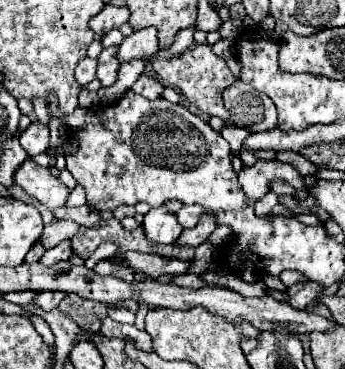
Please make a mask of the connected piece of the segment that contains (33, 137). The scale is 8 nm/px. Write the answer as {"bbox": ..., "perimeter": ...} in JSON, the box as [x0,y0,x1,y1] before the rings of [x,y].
{"bbox":[20,121,48,157],"perimeter":[[[34,121],[26,131],[22,131],[20,135],[20,145],[22,149],[30,155],[36,157],[40,153],[46,153],[48,149],[48,127],[42,125],[40,121]]]}

